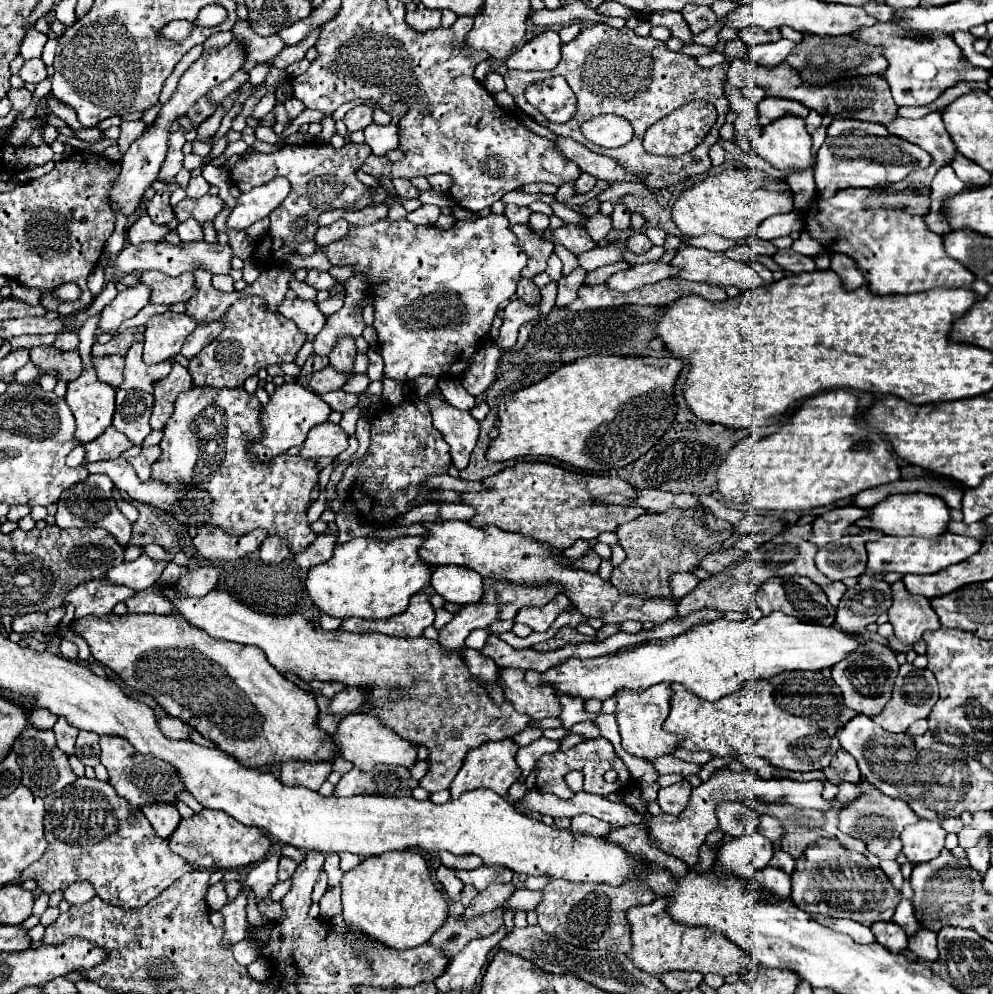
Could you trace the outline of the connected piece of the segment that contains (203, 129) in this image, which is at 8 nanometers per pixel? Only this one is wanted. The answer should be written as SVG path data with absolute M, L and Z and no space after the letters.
M219 106L210 118L200 124L196 139L204 142L215 134L215 132L219 129L224 116L225 113L221 106Z

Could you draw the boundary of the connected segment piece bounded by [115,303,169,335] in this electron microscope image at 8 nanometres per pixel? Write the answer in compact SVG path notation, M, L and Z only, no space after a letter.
M149 303L141 311L139 311L139 313L135 317L125 320L121 324L121 327L119 327L119 329L115 332L115 335L117 333L122 333L127 328L146 325L148 319L151 318L153 315L163 314L168 310L169 306L167 305L158 305Z

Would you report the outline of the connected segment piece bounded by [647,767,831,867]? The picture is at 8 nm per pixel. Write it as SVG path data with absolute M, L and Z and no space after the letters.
M719 769L715 775L711 775L709 781L703 781L699 787L693 789L689 805L681 815L661 815L651 817L647 823L649 833L659 841L659 847L665 853L671 853L679 859L683 859L689 867L695 867L699 863L699 849L705 843L705 837L719 827L717 821L717 805L723 801L741 801L743 799L757 799L763 803L789 803L801 809L817 809L817 811L829 811L831 801L825 801L821 797L823 783L821 781L807 781L797 783L791 779L761 779L753 771L741 771L735 773L731 769Z

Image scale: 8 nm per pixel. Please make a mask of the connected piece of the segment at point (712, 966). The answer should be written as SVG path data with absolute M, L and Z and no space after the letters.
M659 897L649 905L637 905L629 909L627 919L631 923L631 941L633 947L627 953L637 969L643 969L653 975L665 971L699 971L699 973L739 973L749 965L751 955L745 949L739 949L723 933L711 931L709 927L691 927L681 925L667 913L667 899Z

